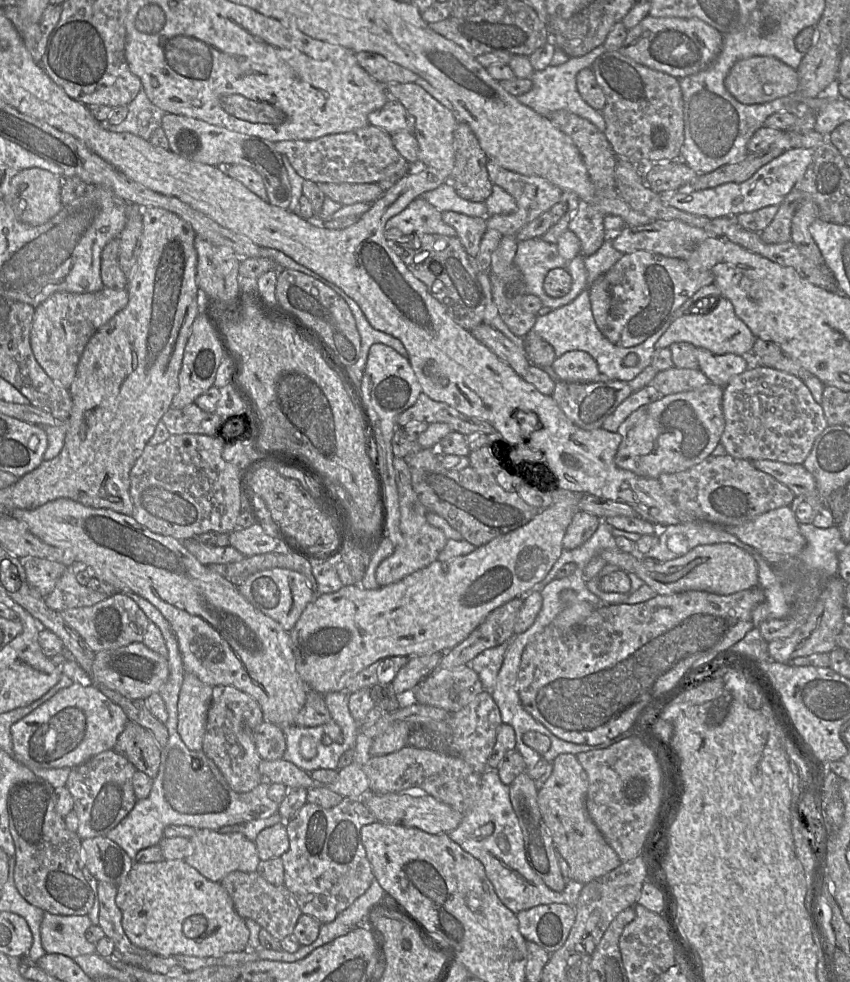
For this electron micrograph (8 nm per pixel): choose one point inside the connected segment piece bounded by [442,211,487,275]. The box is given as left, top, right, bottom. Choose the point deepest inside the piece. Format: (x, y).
(470, 230)

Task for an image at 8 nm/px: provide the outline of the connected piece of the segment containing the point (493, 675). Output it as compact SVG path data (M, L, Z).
M511 639L497 647L484 650L467 664L478 674L484 691L490 694L495 688L497 675L510 645Z

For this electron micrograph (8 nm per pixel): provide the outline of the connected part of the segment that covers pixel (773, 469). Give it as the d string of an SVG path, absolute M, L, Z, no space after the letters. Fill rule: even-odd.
M768 459L752 461L754 467L773 476L777 481L787 486L795 496L806 495L816 488L813 475L803 464L787 464Z

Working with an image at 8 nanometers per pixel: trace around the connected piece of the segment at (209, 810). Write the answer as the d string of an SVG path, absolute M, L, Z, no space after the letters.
M121 590L139 606L148 619L160 629L168 650L169 676L159 690L168 713L165 726L168 740L161 748L161 762L153 779L149 795L138 799L132 810L105 836L118 844L134 861L137 853L149 846L157 845L164 838L164 830L171 825L191 826L195 829L218 830L223 826L268 818L279 810L279 804L268 798L270 784L263 780L254 789L245 793L233 791L215 763L202 750L190 750L182 741L178 731L178 698L184 680L184 667L177 639L169 622L148 600L131 592Z

